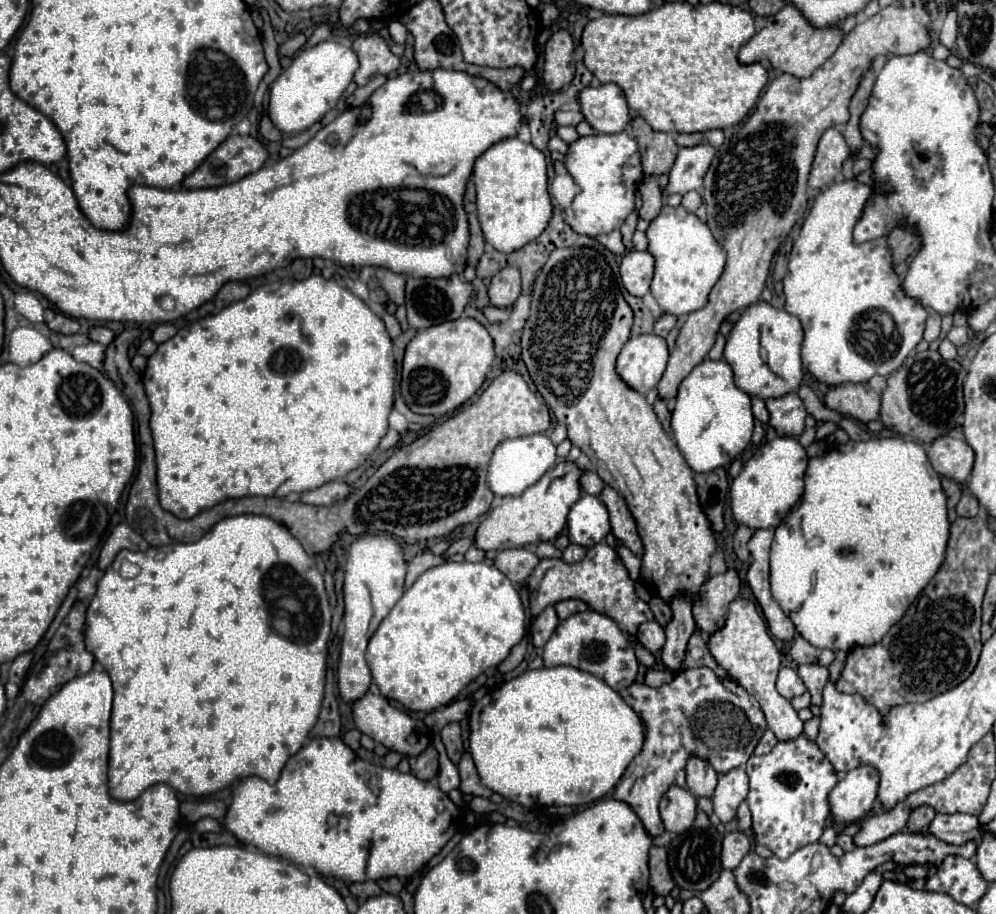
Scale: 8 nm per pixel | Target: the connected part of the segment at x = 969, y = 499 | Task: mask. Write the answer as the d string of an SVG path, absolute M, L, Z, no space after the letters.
M962 495L962 499L956 505L956 513L960 517L974 517L978 513L978 509L980 509L978 499L972 497L972 495Z

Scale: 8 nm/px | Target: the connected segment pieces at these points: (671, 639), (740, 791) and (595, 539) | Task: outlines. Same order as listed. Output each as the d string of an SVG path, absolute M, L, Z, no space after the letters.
M680 595L672 601L674 619L666 627L666 645L662 649L662 663L678 673L682 669L682 661L686 655L686 643L690 635L696 631L696 623L692 617L692 597Z
M736 767L728 773L724 773L714 789L712 803L714 803L714 813L722 823L730 823L736 817L738 805L746 799L748 795L748 777L744 767Z
M582 495L568 513L568 539L584 549L592 549L610 533L608 511L594 495Z

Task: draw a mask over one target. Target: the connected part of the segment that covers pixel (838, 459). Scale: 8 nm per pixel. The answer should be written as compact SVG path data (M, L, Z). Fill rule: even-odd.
M898 435L848 441L822 457L812 457L806 469L802 501L776 527L770 551L772 595L792 619L796 631L808 643L832 651L848 651L880 641L900 621L944 561L950 529L946 503L940 475L932 469L918 441ZM816 549L822 549L826 565L818 561Z

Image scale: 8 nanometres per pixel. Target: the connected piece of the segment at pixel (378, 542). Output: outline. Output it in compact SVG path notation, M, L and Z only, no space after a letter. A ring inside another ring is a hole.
M388 533L360 537L348 547L346 573L344 573L344 637L342 637L340 663L338 663L338 691L340 697L348 703L360 699L368 691L368 685L372 681L368 663L364 659L366 645L368 645L368 623L372 619L370 629L374 633L380 621L390 613L390 609L402 597L406 567L408 563L404 557L404 547L396 537Z

